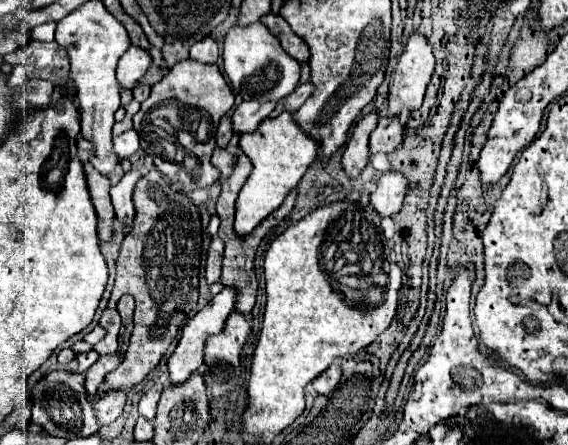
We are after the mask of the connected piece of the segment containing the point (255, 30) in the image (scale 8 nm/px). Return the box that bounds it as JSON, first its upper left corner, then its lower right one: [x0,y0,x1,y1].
[222,23,300,103]

